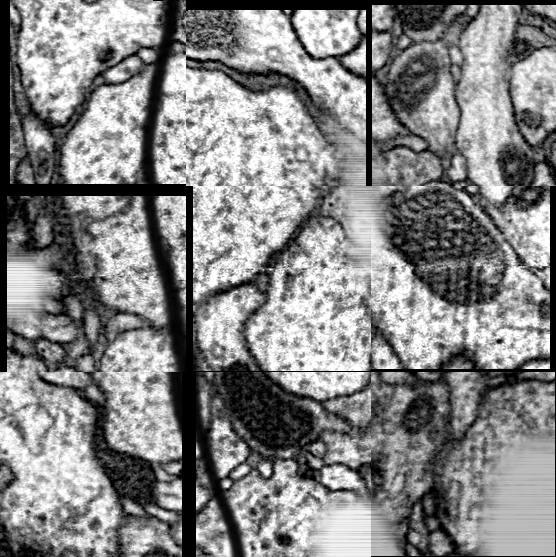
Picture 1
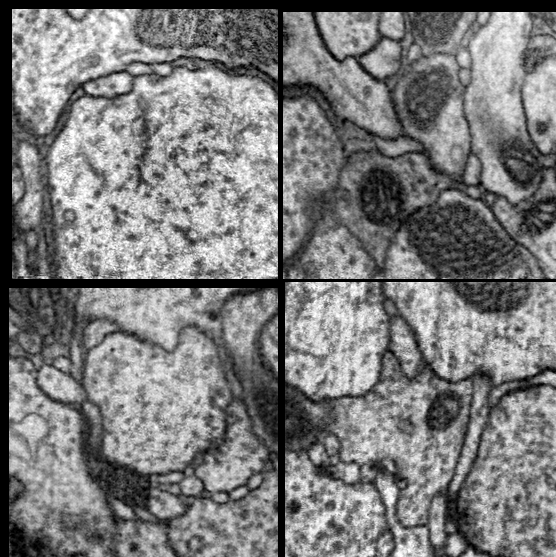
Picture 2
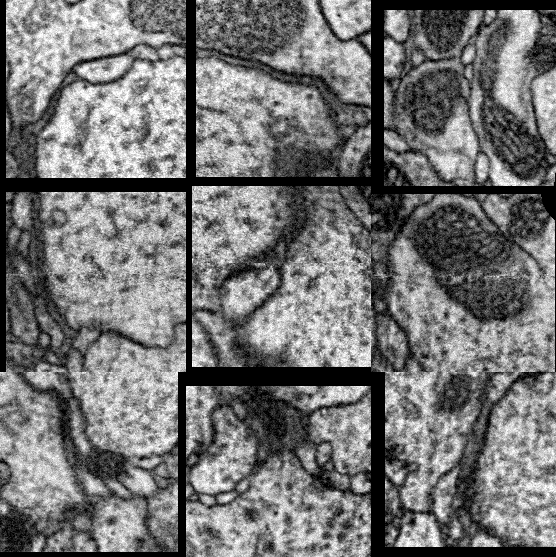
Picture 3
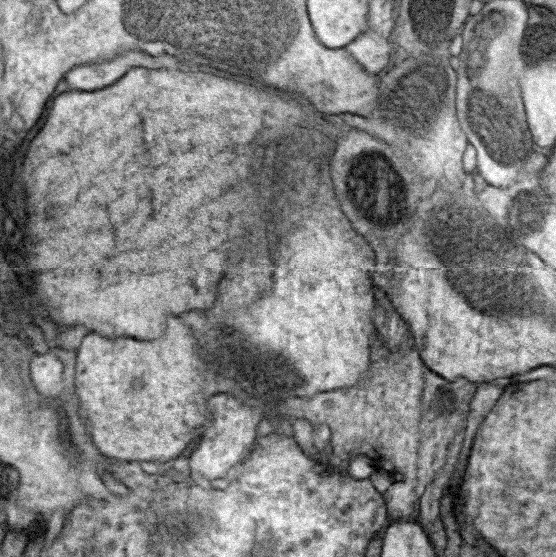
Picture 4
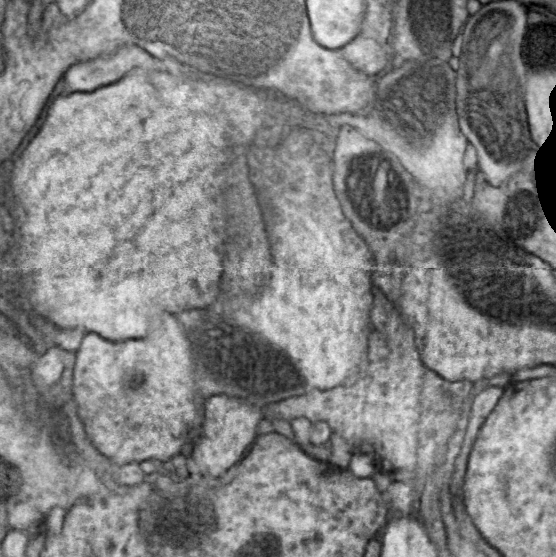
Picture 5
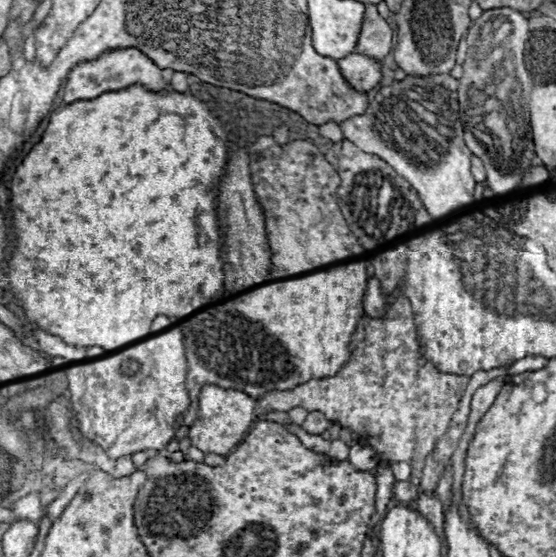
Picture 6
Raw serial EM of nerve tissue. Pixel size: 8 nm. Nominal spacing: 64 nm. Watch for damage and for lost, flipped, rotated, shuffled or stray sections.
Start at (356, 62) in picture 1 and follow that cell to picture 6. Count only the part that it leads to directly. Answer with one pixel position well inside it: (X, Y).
(362, 72)

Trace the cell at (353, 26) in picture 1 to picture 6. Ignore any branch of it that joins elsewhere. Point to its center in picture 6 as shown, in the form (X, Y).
(336, 23)

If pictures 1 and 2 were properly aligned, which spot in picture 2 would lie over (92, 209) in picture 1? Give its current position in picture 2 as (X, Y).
(85, 208)

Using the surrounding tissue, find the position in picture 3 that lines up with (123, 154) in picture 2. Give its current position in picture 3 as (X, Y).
(118, 138)

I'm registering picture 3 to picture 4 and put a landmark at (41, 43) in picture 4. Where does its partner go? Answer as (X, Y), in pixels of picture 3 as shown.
(47, 35)

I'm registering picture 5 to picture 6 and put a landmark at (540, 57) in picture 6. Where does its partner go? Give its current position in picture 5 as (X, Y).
(538, 50)

